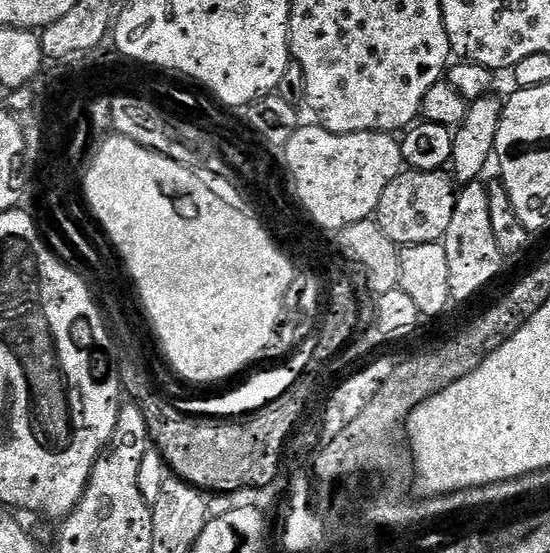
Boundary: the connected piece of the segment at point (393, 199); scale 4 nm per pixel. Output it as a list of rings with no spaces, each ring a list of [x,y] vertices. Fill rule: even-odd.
[[[402,171],[389,183],[387,190],[383,190],[375,219],[393,244],[436,244],[444,241],[447,226],[451,226],[451,214],[455,214],[458,191],[458,185],[448,171]]]

